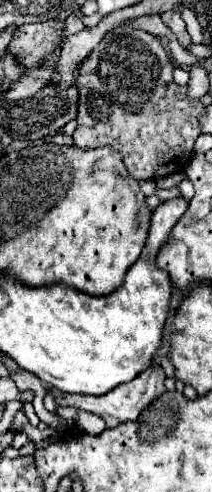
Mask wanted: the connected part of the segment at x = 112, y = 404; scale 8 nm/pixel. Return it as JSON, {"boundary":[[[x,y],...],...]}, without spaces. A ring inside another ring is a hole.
{"boundary":[[[151,365],[147,367],[143,373],[139,373],[133,381],[129,383],[123,383],[123,385],[117,385],[117,389],[111,389],[111,393],[105,393],[103,397],[89,397],[89,395],[63,395],[55,389],[55,387],[49,387],[47,393],[53,395],[57,407],[75,407],[75,409],[81,409],[81,411],[89,411],[93,415],[99,415],[101,419],[105,419],[107,427],[117,427],[119,423],[127,423],[127,421],[135,421],[139,417],[139,413],[153,401],[157,399],[161,393],[165,393],[165,387],[163,387],[163,379],[165,379],[165,373],[159,365]]]}

